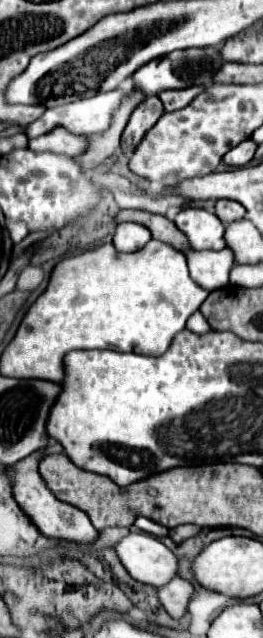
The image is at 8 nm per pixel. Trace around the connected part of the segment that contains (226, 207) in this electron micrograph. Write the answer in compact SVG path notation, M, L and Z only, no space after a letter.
M219 199L215 203L215 215L223 221L223 223L231 223L231 221L239 221L245 217L245 207L237 201L225 201Z

